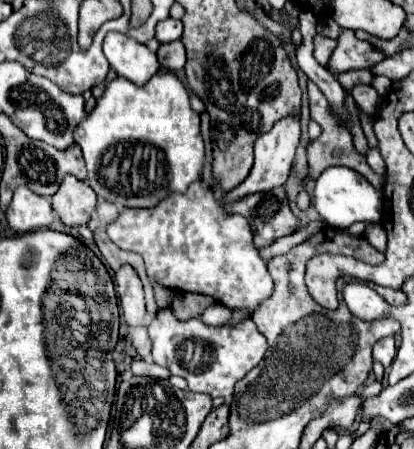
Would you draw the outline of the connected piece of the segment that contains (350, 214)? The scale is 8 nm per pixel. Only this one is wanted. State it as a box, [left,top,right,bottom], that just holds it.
[314,168,382,226]

